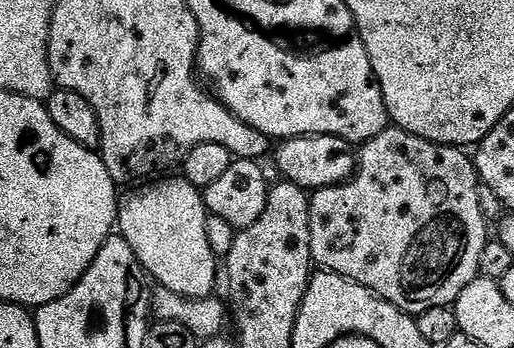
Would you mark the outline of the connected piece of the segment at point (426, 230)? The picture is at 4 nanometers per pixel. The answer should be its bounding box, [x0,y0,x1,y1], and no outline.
[309,126,489,317]

